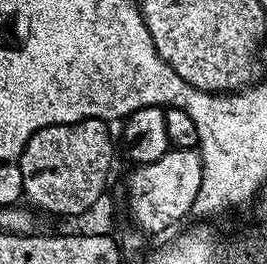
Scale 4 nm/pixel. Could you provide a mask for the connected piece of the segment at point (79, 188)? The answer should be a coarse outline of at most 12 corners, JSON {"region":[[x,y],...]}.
{"region":[[109,122],[38,130],[24,197],[60,219],[93,208],[112,169]]}

